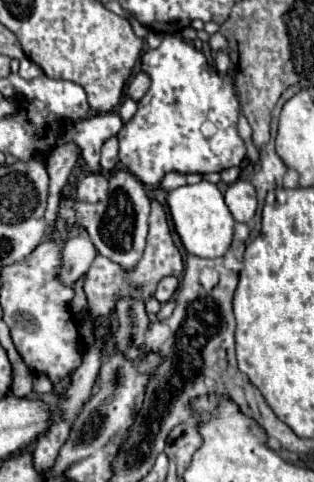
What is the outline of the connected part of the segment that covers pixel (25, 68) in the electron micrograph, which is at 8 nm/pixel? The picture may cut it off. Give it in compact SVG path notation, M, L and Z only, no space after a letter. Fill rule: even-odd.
M24 58L24 60L20 62L20 76L22 76L22 78L32 80L32 78L36 78L36 76L40 76L40 74L42 74L42 70L40 70L34 62L30 62L28 58Z

